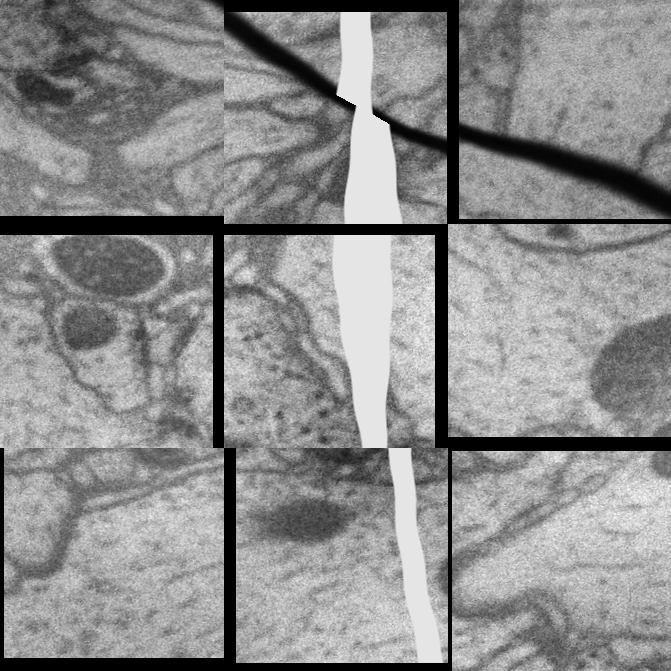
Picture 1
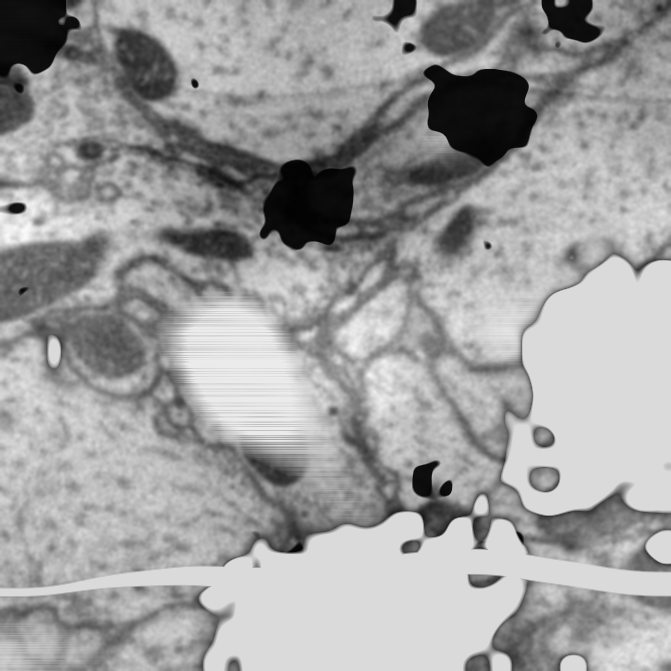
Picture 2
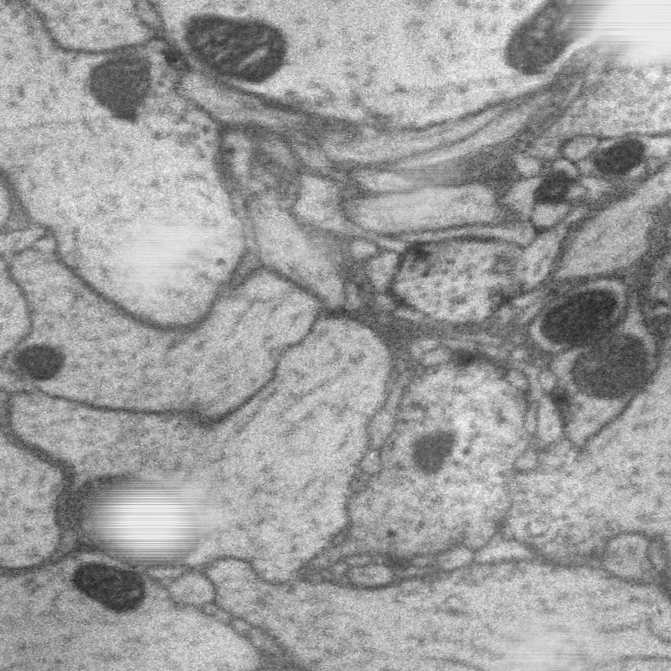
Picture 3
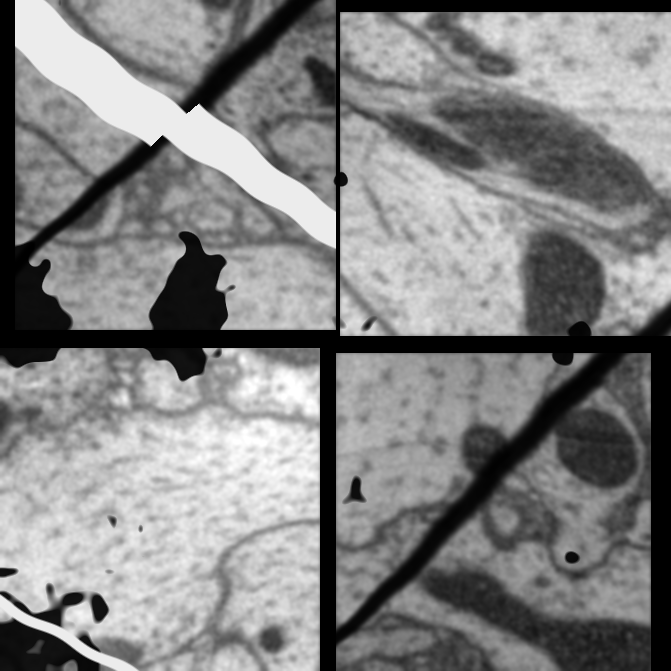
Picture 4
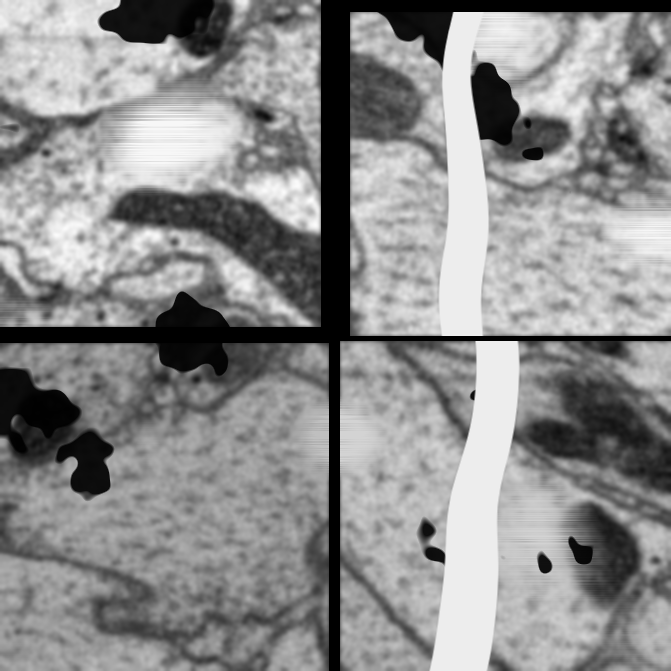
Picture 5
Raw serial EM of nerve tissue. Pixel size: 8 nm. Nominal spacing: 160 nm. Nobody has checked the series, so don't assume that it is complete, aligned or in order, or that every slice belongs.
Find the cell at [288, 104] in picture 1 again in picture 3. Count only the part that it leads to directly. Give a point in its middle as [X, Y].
[380, 182]

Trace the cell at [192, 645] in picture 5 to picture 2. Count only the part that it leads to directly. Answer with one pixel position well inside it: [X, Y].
[80, 646]

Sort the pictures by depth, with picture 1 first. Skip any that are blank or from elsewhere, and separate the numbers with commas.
1, 3, 2, 5, 4

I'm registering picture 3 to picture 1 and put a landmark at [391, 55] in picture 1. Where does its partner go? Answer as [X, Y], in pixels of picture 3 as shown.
[317, 129]

